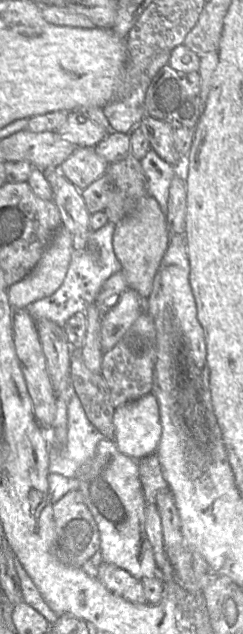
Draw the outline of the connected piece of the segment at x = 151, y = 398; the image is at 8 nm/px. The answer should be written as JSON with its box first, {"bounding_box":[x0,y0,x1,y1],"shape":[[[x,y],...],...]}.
{"bounding_box":[113,393,162,460],"shape":[[[152,393],[117,407],[113,423],[121,453],[139,460],[156,451],[162,426],[158,401]]]}

